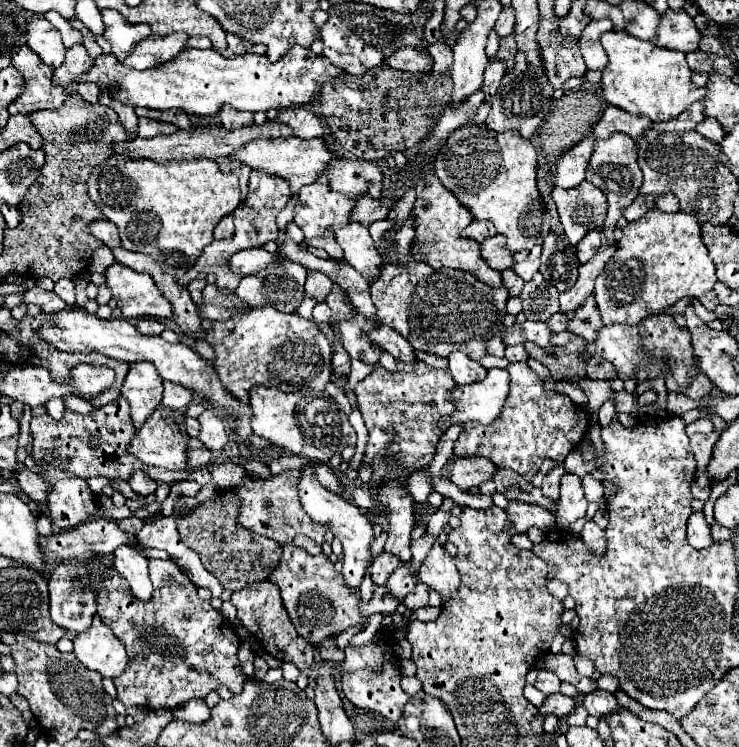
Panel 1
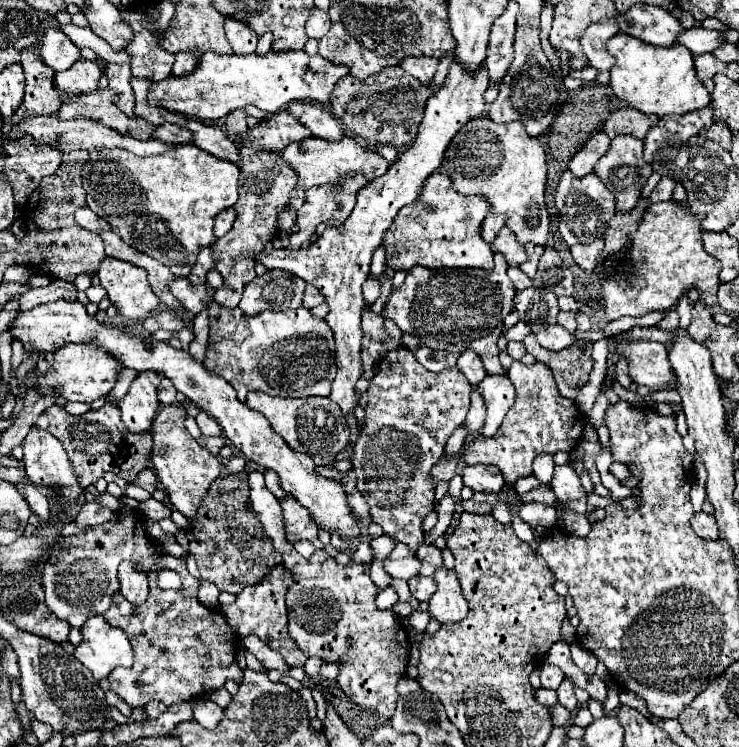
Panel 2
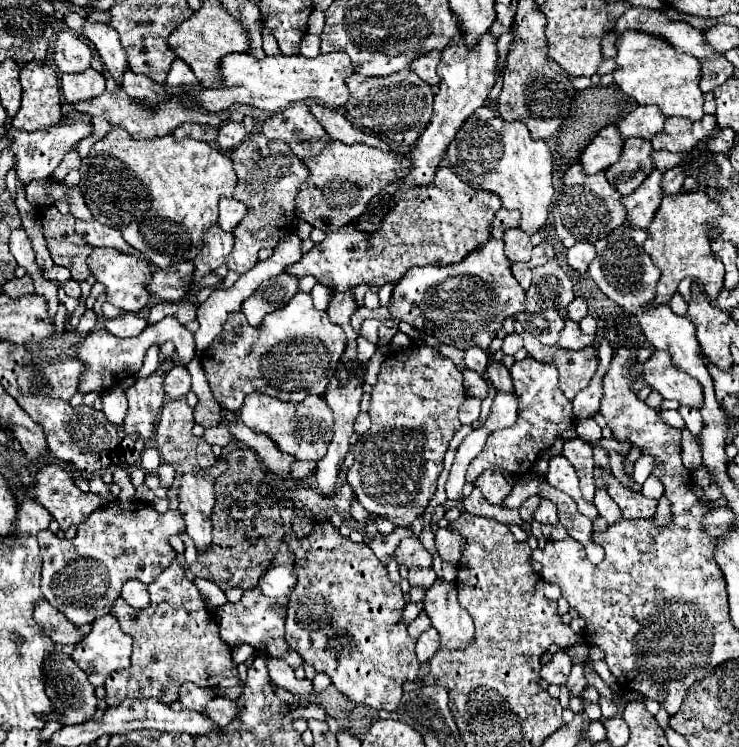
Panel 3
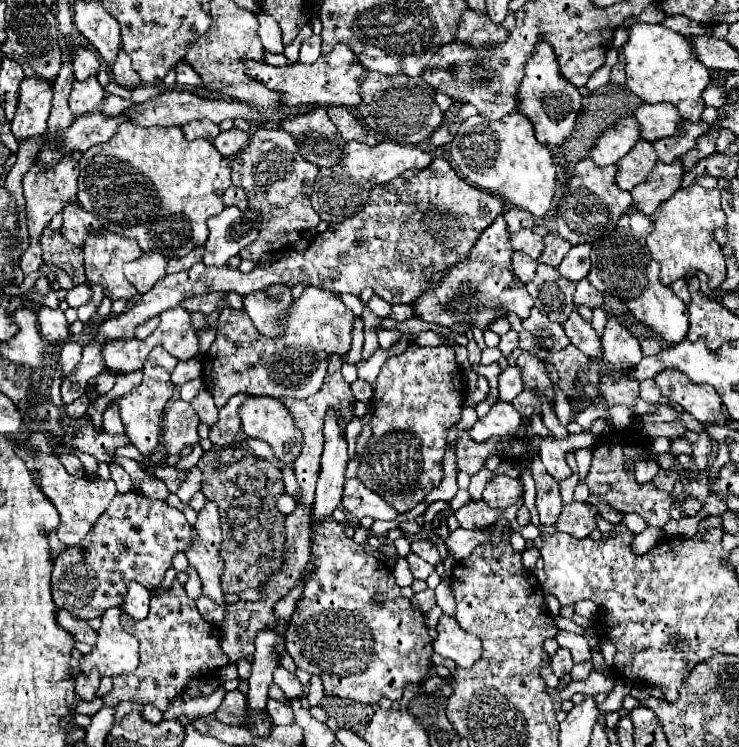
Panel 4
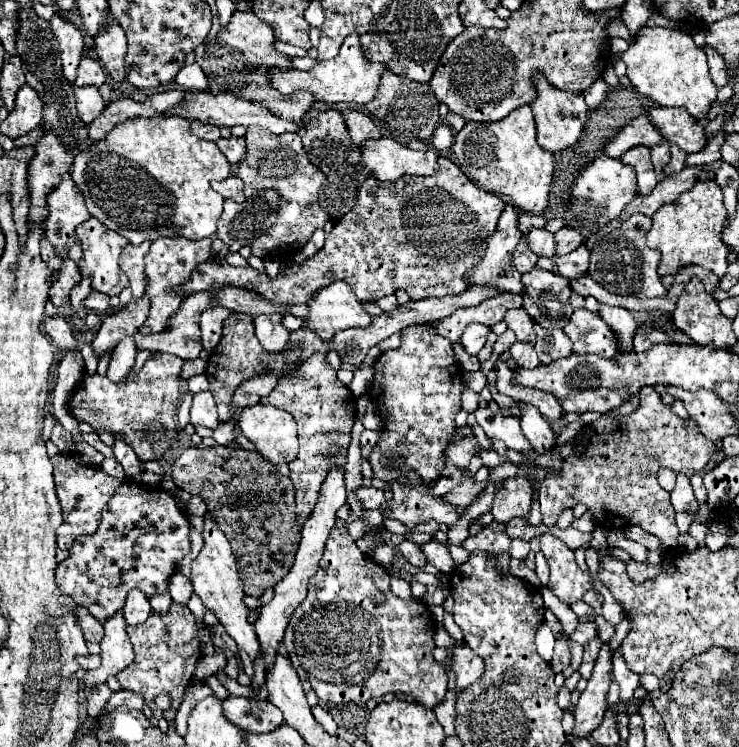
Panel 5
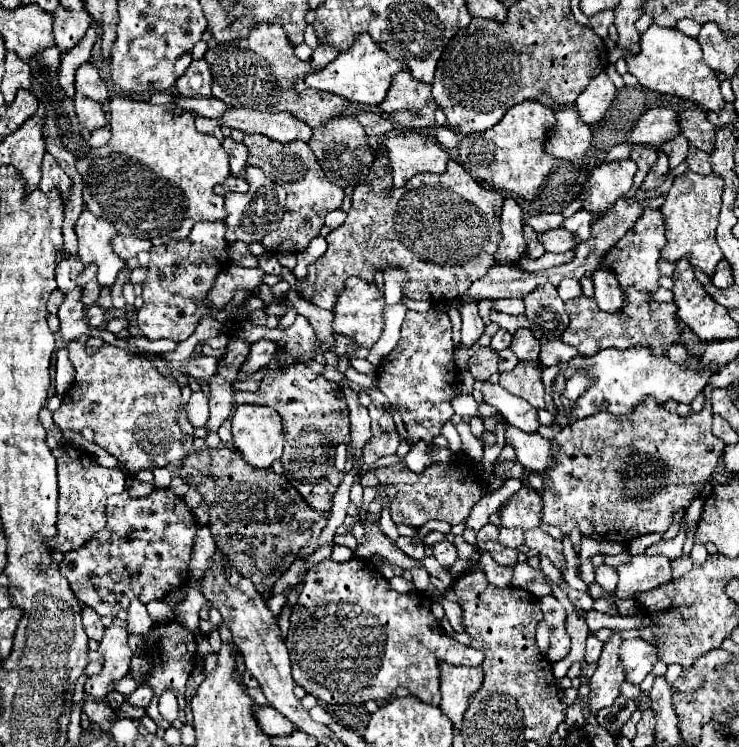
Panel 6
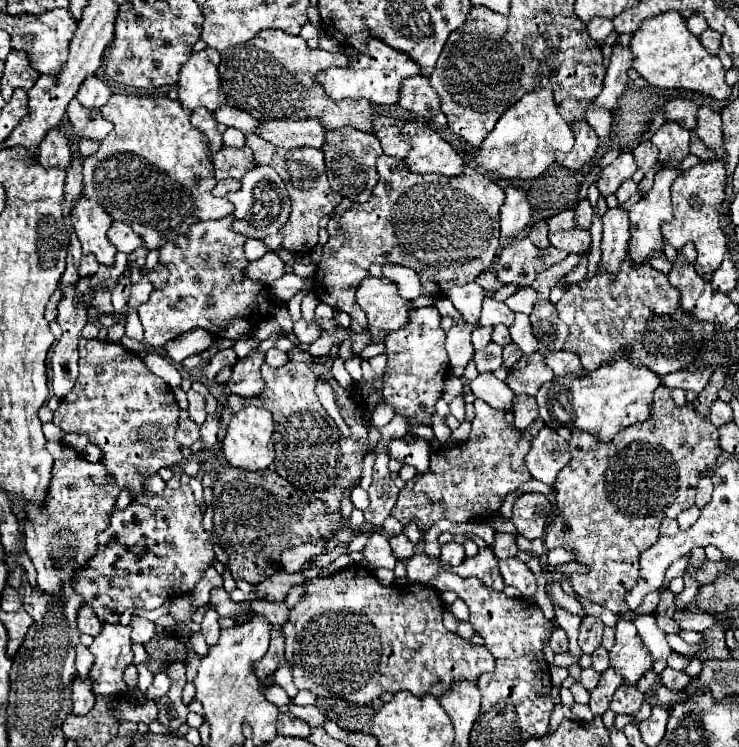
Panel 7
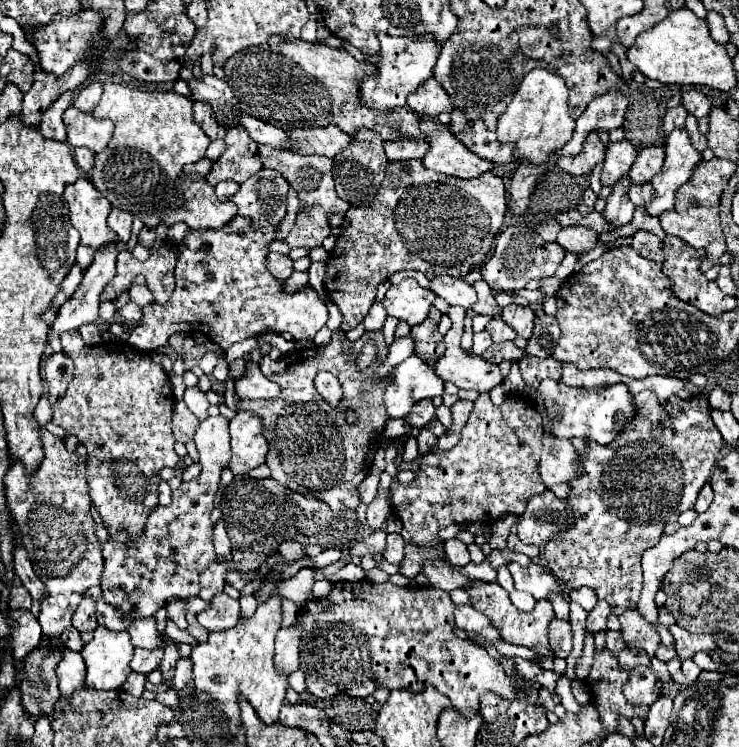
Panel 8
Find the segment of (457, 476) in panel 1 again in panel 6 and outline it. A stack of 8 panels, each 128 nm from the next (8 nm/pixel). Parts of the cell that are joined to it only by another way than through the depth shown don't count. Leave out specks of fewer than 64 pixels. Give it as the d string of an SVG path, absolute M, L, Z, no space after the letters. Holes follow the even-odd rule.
M522 486L514 496L510 496L508 506L500 508L502 524L506 528L532 530L542 526L542 496L530 488Z

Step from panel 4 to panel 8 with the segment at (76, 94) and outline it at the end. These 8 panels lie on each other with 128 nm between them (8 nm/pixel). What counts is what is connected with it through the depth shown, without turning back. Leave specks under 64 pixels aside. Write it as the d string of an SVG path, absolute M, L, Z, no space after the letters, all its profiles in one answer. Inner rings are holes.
M70 106L62 118L66 124L66 142L72 148L84 146L90 148L94 154L100 154L108 146L114 130L112 122L94 120L92 114L84 114L74 106Z

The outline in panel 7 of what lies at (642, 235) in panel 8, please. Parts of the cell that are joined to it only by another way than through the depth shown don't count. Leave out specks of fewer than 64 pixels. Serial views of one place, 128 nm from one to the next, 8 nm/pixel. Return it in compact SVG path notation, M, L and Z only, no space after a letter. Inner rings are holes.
M654 252L652 256L648 256L648 260L646 260L648 264L652 264L656 270L660 270L660 272L664 272L664 274L668 274L668 270L670 270L670 262L668 262L668 258L664 256L664 252Z

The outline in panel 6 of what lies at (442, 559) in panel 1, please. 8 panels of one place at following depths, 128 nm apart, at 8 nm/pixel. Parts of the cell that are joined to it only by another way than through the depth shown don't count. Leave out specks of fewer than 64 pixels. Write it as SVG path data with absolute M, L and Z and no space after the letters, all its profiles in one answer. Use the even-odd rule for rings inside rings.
M440 662L440 668L442 668L440 708L454 722L454 728L460 730L462 718L464 718L464 712L468 710L472 694L476 694L482 688L482 670L448 666L446 662Z

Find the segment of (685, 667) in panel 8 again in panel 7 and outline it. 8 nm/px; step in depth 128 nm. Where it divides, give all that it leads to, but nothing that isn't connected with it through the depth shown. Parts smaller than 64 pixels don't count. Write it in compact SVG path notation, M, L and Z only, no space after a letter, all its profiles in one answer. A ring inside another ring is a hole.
M666 668L662 674L660 674L660 682L670 688L670 690L682 690L688 686L688 682L692 680L692 676L684 670L674 670L674 668Z

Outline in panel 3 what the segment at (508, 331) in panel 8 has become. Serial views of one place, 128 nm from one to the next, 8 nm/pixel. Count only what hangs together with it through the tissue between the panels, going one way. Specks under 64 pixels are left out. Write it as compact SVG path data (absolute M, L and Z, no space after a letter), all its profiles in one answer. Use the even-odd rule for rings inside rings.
M512 332L512 334L508 334L508 336L504 338L504 344L502 344L502 352L504 352L504 354L512 356L512 354L518 352L520 348L522 348L522 336L520 336L520 334Z

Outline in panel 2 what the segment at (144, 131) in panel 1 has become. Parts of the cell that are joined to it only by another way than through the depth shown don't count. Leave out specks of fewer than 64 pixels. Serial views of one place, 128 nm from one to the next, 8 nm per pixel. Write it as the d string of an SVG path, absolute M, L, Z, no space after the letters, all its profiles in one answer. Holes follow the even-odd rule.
M166 122L166 124L156 128L156 134L152 134L152 138L166 142L166 144L184 144L184 142L192 142L194 134L188 128Z

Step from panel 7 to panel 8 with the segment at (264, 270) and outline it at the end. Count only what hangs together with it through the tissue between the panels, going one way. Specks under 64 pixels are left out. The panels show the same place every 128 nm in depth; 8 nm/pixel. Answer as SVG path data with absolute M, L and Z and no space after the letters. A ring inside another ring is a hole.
M278 252L268 254L268 270L272 270L274 278L280 278L280 280L290 278L290 274L294 272L292 264L294 262L292 262L290 256L284 256L284 254L278 254Z

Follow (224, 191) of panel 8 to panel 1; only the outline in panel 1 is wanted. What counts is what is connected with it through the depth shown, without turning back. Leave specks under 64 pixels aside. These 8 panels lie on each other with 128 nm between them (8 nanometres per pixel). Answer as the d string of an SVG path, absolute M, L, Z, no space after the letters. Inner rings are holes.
M228 214L226 218L222 218L214 230L214 238L220 240L220 238L230 238L232 236L232 230L234 230L234 224L232 224L232 216Z

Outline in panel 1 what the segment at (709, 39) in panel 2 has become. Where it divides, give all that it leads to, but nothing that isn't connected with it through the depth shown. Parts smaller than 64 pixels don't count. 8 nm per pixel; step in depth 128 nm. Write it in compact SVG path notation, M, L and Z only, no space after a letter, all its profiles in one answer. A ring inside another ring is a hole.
M666 10L662 14L664 22L660 22L660 38L658 46L676 48L682 52L694 52L700 46L702 34L692 22L692 18L684 10Z

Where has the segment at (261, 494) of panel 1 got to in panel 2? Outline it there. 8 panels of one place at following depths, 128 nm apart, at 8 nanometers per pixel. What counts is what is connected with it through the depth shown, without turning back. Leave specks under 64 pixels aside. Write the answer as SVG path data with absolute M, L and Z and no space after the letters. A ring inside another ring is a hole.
M284 498L282 502L282 512L284 512L284 524L286 524L286 538L290 542L296 542L296 540L310 540L318 550L322 548L320 540L318 540L318 526L314 522L314 518L310 516L310 512L298 504L298 500L294 498Z

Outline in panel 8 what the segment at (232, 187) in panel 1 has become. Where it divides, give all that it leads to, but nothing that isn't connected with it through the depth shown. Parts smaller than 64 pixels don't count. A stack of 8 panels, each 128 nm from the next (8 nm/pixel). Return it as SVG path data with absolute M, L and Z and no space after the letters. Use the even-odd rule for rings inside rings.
M110 80L102 84L102 100L92 114L112 120L114 134L106 150L96 156L90 178L110 204L134 212L152 228L160 222L168 226L184 222L192 230L218 230L232 222L238 214L234 202L220 202L212 186L182 176L184 164L200 160L210 144L210 138L192 120L192 100L176 92L146 92Z

